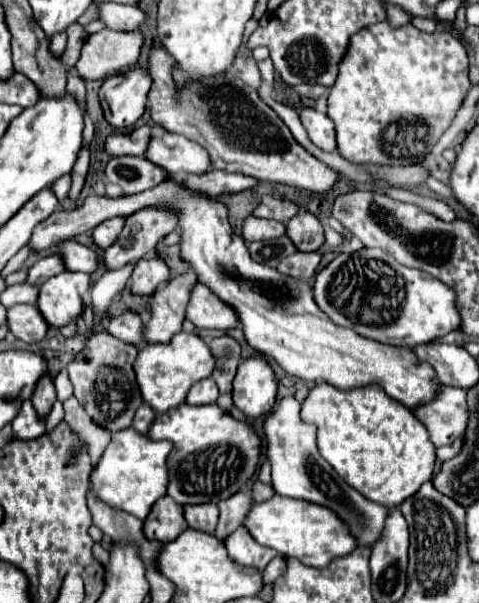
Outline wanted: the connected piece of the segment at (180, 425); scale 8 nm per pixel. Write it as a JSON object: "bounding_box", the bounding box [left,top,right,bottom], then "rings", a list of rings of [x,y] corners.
{"bounding_box":[147,403,259,505],"rings":[[[183,403],[173,411],[157,415],[153,425],[147,431],[151,439],[167,439],[173,443],[173,449],[167,457],[169,469],[169,487],[167,495],[175,499],[179,505],[199,505],[199,503],[217,503],[237,493],[237,489],[245,487],[245,483],[253,477],[259,465],[259,437],[251,429],[251,425],[233,419],[229,413],[223,413],[217,405],[189,405]]]}

